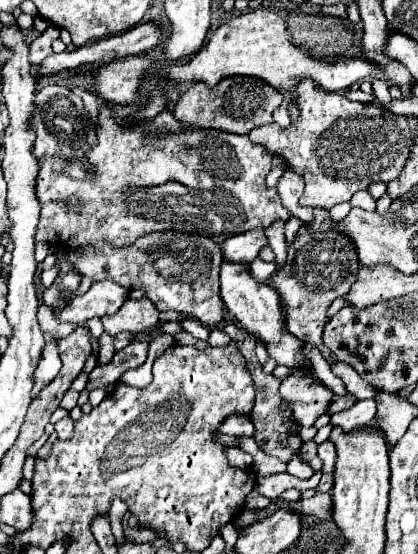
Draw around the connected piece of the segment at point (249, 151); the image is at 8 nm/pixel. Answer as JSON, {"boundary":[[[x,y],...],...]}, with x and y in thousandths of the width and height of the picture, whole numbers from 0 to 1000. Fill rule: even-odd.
{"boundary":[[[244,191],[234,213],[234,260],[211,282],[211,289],[225,296],[220,310],[206,310],[182,289],[105,285],[96,292],[91,361],[100,368],[100,386],[86,433],[120,440],[144,433],[144,444],[153,448],[191,448],[254,433],[258,440],[287,448],[359,419],[440,415],[498,426],[531,440],[541,430],[579,422],[608,408],[641,412],[660,397],[684,401],[699,394],[694,379],[675,372],[660,339],[636,336],[636,314],[651,301],[651,287],[653,280],[608,260],[593,245],[522,235],[435,235],[435,224],[416,217],[407,199],[392,199],[378,217],[330,227],[330,235],[282,235],[282,220],[268,213],[263,195]],[[402,329],[445,336],[445,347],[368,347],[368,339]]]}

